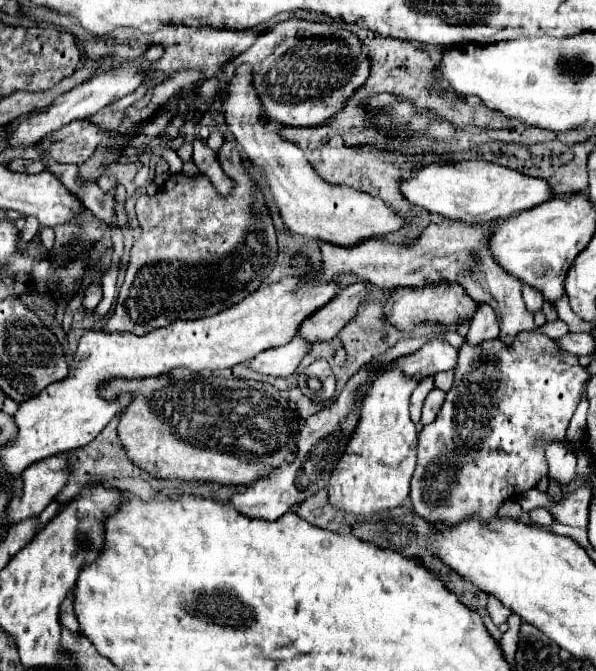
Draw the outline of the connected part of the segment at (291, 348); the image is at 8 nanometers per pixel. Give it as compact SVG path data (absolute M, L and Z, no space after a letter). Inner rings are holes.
M296 336L286 346L278 346L278 348L270 348L266 352L260 352L248 364L248 368L256 370L260 374L266 374L266 376L286 378L286 376L294 374L294 370L298 368L300 360L304 358L304 354L308 350L310 350L310 344L304 342L300 336Z

